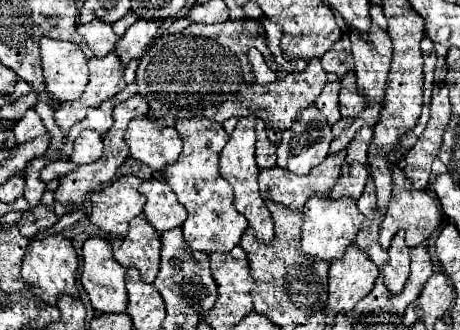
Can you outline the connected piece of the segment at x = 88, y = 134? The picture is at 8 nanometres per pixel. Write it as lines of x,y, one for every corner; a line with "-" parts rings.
81,131
75,139
75,151
71,155
71,161
77,165
87,165
97,161
103,155
103,141
101,133
95,131

